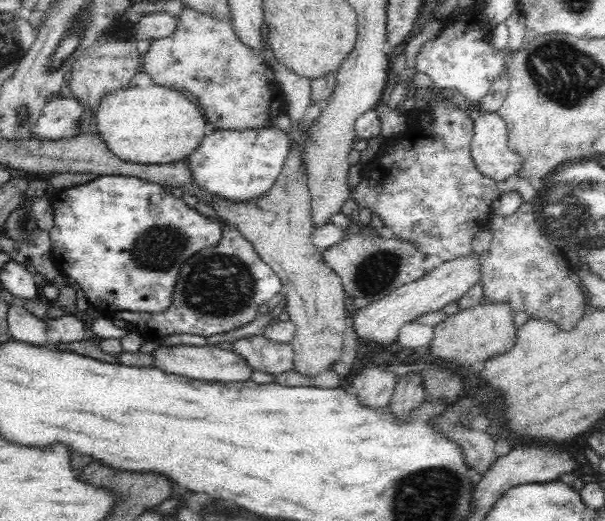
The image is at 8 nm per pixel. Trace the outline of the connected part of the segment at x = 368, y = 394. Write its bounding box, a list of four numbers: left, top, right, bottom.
[349,363,397,411]

